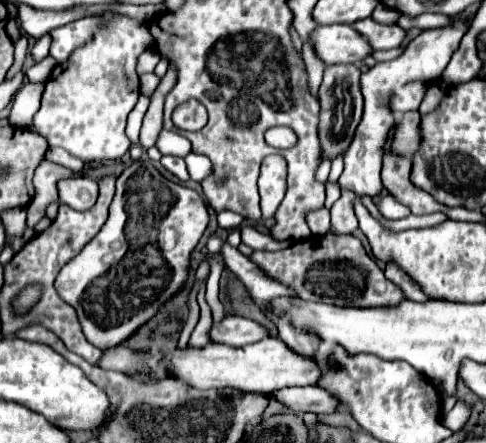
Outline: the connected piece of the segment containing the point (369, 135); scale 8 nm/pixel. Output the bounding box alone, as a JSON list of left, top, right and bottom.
[340,18,470,198]

